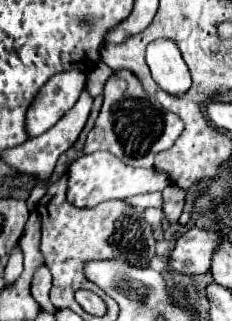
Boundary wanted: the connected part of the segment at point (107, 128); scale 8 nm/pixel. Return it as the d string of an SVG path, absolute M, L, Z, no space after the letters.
M98 62L92 72L88 74L88 90L92 96L102 94L104 88L104 104L100 110L100 116L96 120L96 126L88 134L84 152L96 152L96 150L108 150L116 154L124 164L130 166L142 166L152 168L154 156L174 144L178 134L182 132L182 122L176 114L164 112L162 106L156 102L154 96L150 96L142 82L132 74L130 70L118 70L110 76L112 68L108 68L104 62Z

